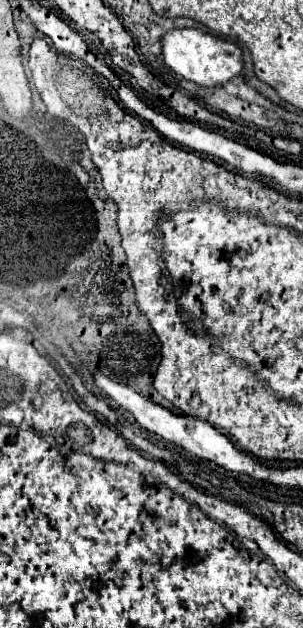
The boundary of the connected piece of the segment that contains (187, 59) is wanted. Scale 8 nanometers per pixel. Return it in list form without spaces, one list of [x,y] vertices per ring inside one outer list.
[[[170,29],[162,37],[162,57],[164,63],[180,77],[194,81],[198,85],[216,87],[224,81],[230,81],[232,77],[242,73],[242,51],[236,43],[226,41],[222,37],[216,37],[212,33],[206,33],[202,29]]]

